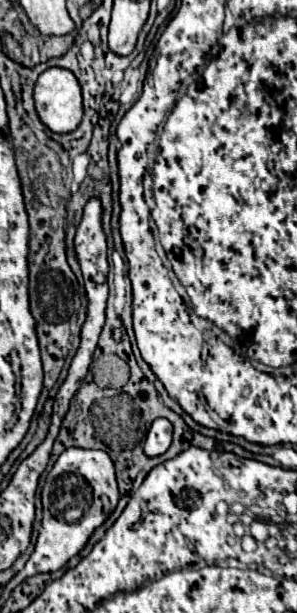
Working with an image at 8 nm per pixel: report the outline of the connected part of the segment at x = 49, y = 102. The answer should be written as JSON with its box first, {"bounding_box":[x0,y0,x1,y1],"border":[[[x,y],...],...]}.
{"bounding_box":[34,69,82,133],"border":[[[46,69],[34,87],[40,121],[54,133],[70,133],[82,121],[82,95],[76,77],[68,69]]]}

